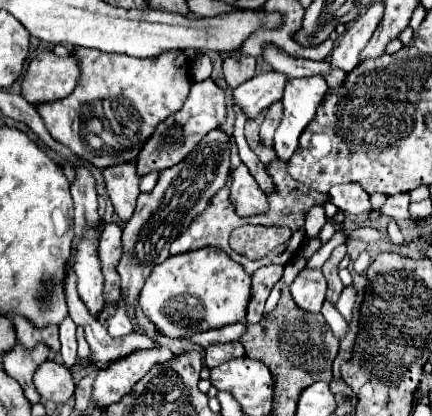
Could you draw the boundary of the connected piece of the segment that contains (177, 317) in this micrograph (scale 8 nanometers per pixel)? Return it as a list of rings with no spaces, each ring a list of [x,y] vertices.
[[[206,247],[206,249],[186,251],[180,255],[170,255],[164,263],[156,265],[140,293],[140,307],[148,317],[148,321],[154,323],[160,335],[186,337],[214,327],[224,327],[226,323],[244,321],[248,299],[250,299],[250,275],[246,275],[246,271],[238,263],[234,263],[224,251]]]

